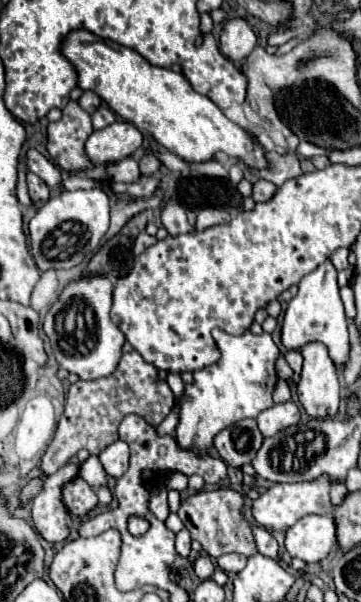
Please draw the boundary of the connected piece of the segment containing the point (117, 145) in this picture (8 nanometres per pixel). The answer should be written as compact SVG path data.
M117 120L107 128L95 130L85 144L85 152L95 164L105 164L131 156L141 144L143 134L131 122Z

